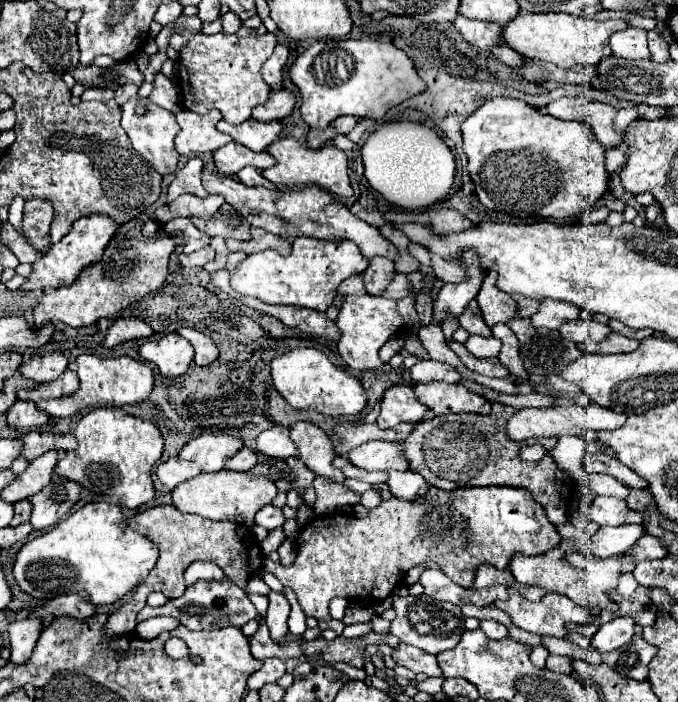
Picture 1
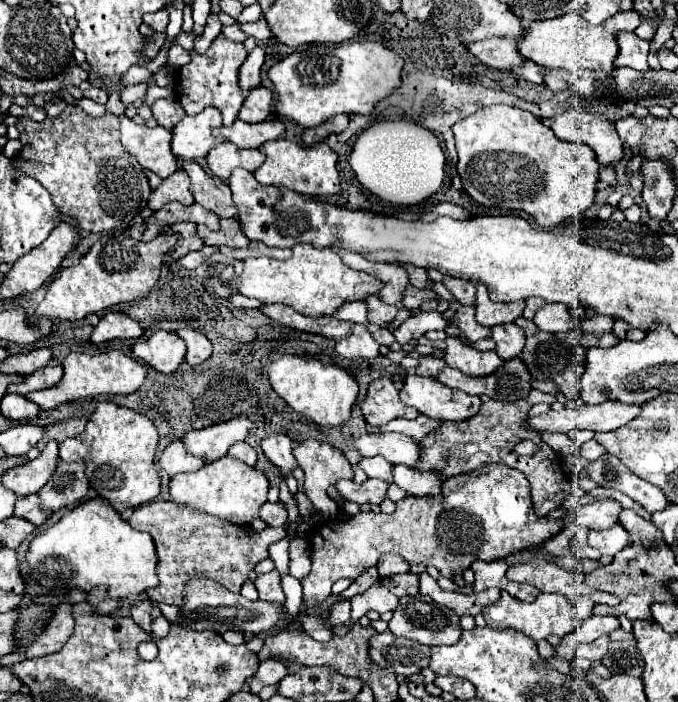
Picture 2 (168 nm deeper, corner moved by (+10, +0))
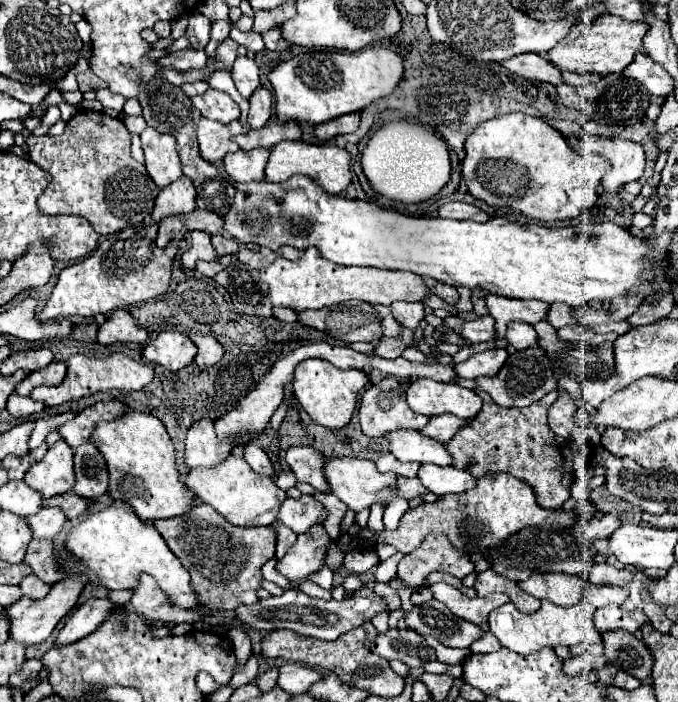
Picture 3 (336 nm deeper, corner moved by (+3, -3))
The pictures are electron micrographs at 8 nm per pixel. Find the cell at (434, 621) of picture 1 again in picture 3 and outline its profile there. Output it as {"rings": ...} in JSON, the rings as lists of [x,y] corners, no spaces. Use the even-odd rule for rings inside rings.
{"rings":[[[431,599],[425,605],[415,605],[405,621],[409,629],[415,629],[423,635],[433,635],[443,645],[459,647],[459,649],[467,649],[473,641],[481,639],[481,633],[483,633],[479,625],[473,625],[453,615],[437,599]]]}

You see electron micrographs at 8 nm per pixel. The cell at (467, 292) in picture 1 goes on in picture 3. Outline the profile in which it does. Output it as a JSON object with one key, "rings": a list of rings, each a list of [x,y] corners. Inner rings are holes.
{"rings":[[[403,329],[403,339],[389,339],[389,337],[381,337],[379,345],[373,349],[373,355],[377,357],[385,357],[385,359],[395,359],[403,353],[405,347],[413,345],[413,333]]]}

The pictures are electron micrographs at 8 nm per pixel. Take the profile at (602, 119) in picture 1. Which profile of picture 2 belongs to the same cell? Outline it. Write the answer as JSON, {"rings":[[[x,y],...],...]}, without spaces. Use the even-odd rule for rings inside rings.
{"rings":[[[570,108],[556,114],[548,120],[548,126],[560,140],[588,144],[602,166],[614,164],[624,154],[622,140],[614,132],[612,122],[588,108]]]}

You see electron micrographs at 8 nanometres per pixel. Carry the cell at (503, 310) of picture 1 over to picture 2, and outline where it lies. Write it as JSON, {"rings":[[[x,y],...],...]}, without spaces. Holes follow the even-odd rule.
{"rings":[[[484,284],[476,285],[475,319],[479,324],[487,327],[514,322],[524,312],[524,300],[510,303],[492,302],[487,287]]]}

